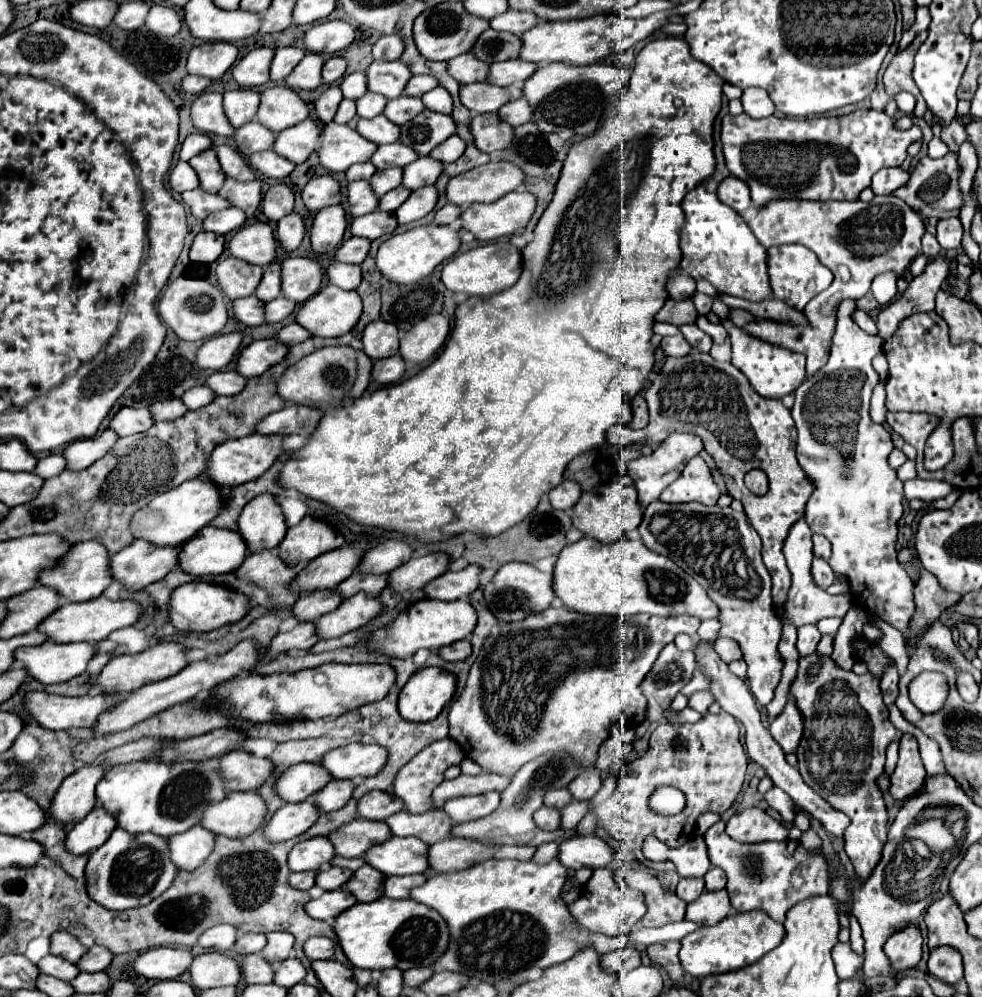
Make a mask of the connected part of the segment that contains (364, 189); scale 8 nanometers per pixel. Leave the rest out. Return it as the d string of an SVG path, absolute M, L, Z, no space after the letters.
M369 181L349 183L349 205L351 205L351 215L353 217L371 213L379 207L379 197L373 193Z

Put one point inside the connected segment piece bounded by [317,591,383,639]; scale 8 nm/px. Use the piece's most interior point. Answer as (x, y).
(353, 613)

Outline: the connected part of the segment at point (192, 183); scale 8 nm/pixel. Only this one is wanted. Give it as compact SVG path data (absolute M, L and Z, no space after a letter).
M179 161L173 167L171 175L169 175L169 185L171 185L173 191L183 193L187 189L197 189L199 187L199 179L197 179L197 173L193 171L193 167L189 163Z

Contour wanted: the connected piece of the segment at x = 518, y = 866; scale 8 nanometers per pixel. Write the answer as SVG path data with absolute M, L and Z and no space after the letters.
M557 857L545 865L533 859L491 859L463 871L439 873L427 879L425 885L411 891L411 897L439 911L443 919L447 919L447 925L451 925L451 947L447 947L435 965L481 981L489 977L529 981L537 977L537 971L541 973L551 965L569 961L583 947L593 945L601 955L605 955L607 951L621 949L629 943L649 946L681 941L687 933L699 927L689 921L654 928L635 926L625 937L605 937L601 933L579 929L561 899L565 879L567 869Z

